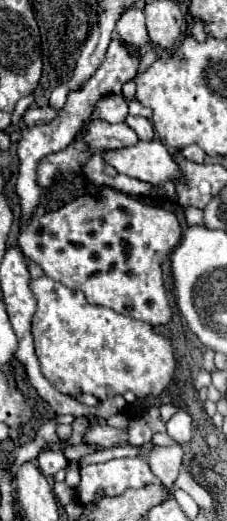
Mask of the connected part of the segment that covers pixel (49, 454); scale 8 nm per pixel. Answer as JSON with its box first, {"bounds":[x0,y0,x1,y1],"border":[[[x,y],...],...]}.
{"bounds":[37,451,69,477],"border":[[[43,451],[37,457],[37,465],[39,465],[39,469],[41,469],[43,475],[53,477],[57,471],[65,469],[69,465],[69,461],[67,461],[67,457],[61,451]]]}

